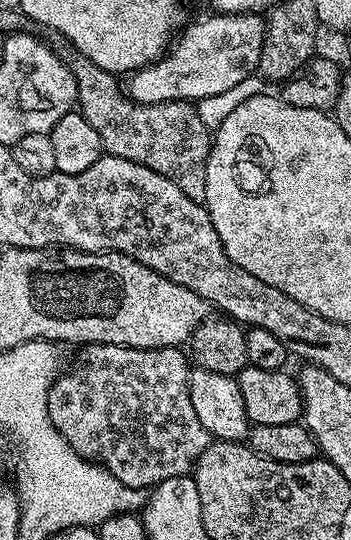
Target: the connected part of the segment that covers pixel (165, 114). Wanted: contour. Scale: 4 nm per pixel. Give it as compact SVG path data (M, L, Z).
M71 51L68 56L70 69L74 72L76 78L76 86L78 87L78 98L76 101L77 111L82 113L84 119L92 126L92 130L96 130L96 134L100 136L103 153L107 156L115 156L116 158L124 158L128 162L136 162L140 166L148 166L148 170L154 170L156 174L160 174L164 178L168 178L176 186L180 186L180 190L184 190L184 194L188 194L188 198L202 202L205 201L204 182L206 181L206 163L208 162L208 154L210 153L210 142L212 139L211 129L204 126L204 122L200 122L200 114L197 107L189 100L169 100L168 102L160 102L159 104L138 104L131 100L129 95L118 85L119 77L113 72L106 72L100 66L96 66L86 56L81 56L79 52Z

